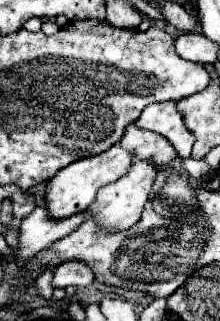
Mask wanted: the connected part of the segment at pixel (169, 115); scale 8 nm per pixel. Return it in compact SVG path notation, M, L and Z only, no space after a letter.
M175 102L149 104L135 124L143 130L153 130L165 136L173 144L179 158L185 160L191 156L195 136L183 124L183 116L177 112Z

